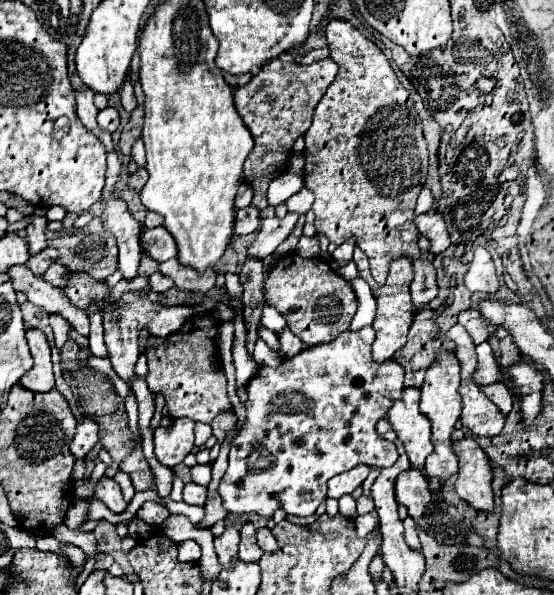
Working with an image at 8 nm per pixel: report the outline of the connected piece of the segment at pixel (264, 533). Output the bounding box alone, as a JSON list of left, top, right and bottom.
[256,527,278,551]

